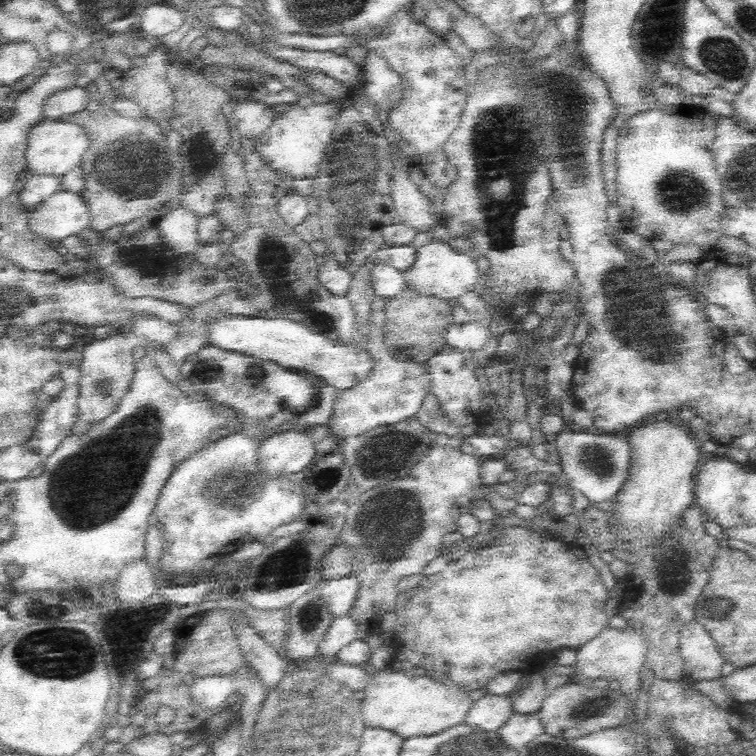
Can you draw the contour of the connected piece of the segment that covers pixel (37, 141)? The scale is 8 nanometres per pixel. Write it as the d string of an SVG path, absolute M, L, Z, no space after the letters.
M40 120L28 134L28 146L26 146L26 174L42 174L42 176L66 176L76 166L80 166L80 160L84 156L84 150L88 148L88 134L82 126L74 122L64 120Z

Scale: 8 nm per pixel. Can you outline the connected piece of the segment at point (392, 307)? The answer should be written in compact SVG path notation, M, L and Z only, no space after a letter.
M406 288L398 296L390 298L384 306L386 322L384 322L384 344L398 360L414 360L426 364L432 356L436 356L446 346L446 332L454 324L452 316L452 302L434 298L434 296L420 296L416 290Z

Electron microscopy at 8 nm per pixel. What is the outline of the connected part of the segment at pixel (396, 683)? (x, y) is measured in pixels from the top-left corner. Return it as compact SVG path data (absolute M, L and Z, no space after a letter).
M382 670L376 674L372 672L366 694L362 692L360 700L360 712L368 728L392 730L402 738L432 736L444 732L446 728L464 724L466 712L470 706L474 706L468 692L458 686L448 686L428 676L408 676L406 672L392 670Z

